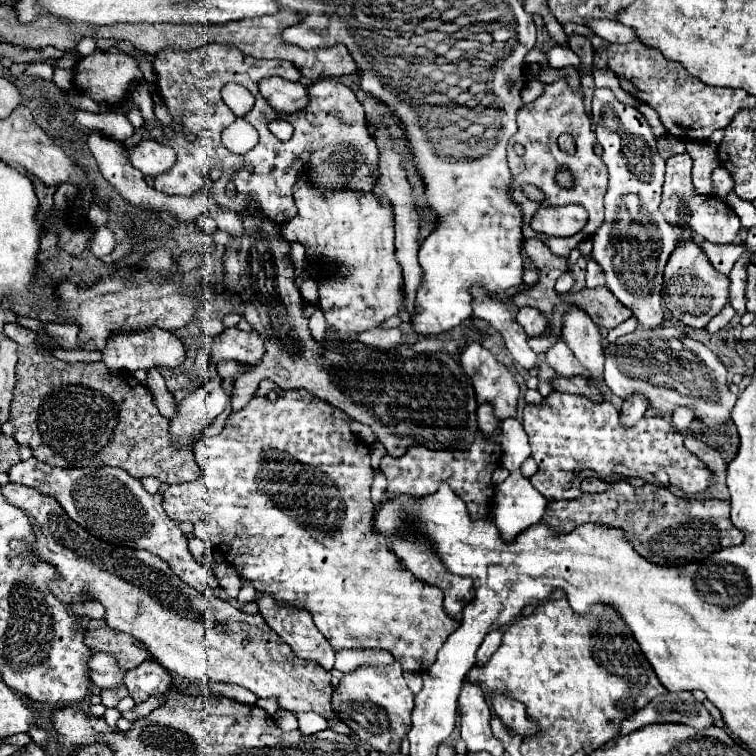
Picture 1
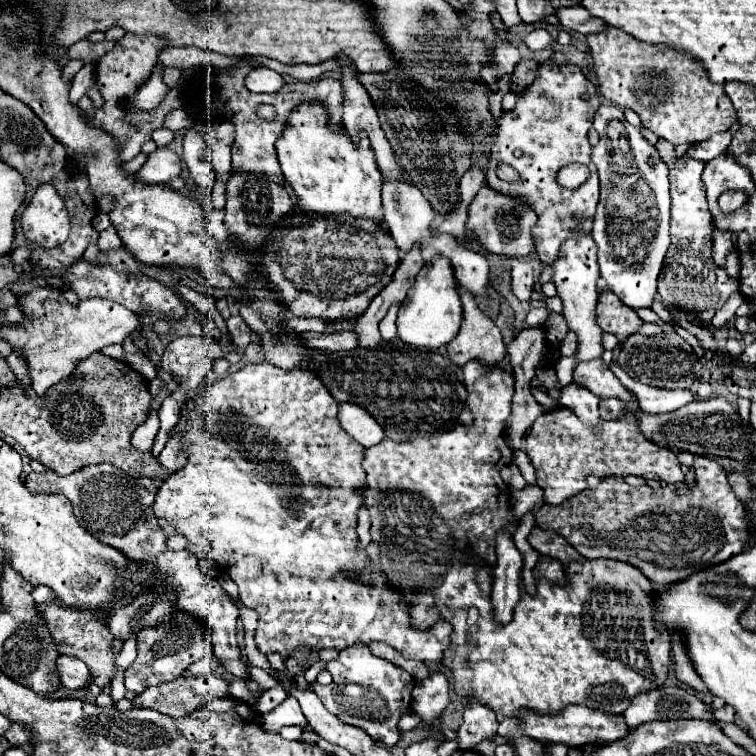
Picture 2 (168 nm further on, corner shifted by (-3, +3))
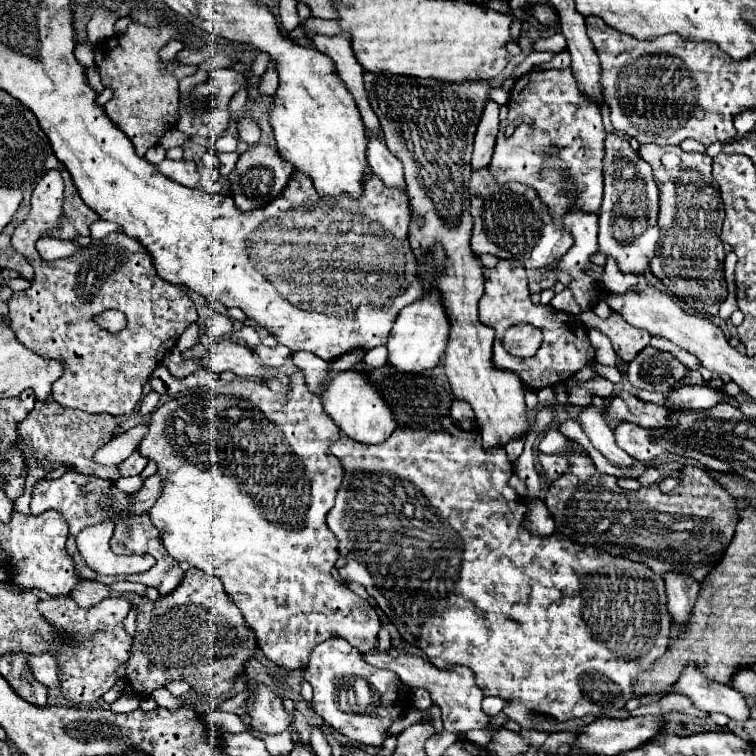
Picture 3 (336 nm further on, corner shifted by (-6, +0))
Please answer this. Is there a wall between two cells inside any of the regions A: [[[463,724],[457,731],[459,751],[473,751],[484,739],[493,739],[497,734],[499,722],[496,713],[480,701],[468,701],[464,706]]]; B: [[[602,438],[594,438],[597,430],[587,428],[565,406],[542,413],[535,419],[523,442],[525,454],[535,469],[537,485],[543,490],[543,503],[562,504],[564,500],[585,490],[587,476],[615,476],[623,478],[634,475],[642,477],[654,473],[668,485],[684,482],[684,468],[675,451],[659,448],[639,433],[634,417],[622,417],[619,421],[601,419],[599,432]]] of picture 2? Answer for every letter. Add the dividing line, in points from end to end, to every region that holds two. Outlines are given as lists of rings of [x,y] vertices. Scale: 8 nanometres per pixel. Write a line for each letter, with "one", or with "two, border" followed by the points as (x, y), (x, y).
A: one
B: one

